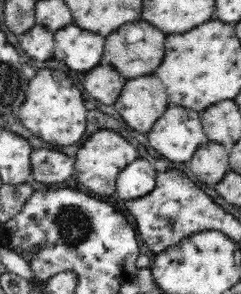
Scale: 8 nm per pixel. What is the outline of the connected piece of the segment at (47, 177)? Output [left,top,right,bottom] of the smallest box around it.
[31,149,75,184]

